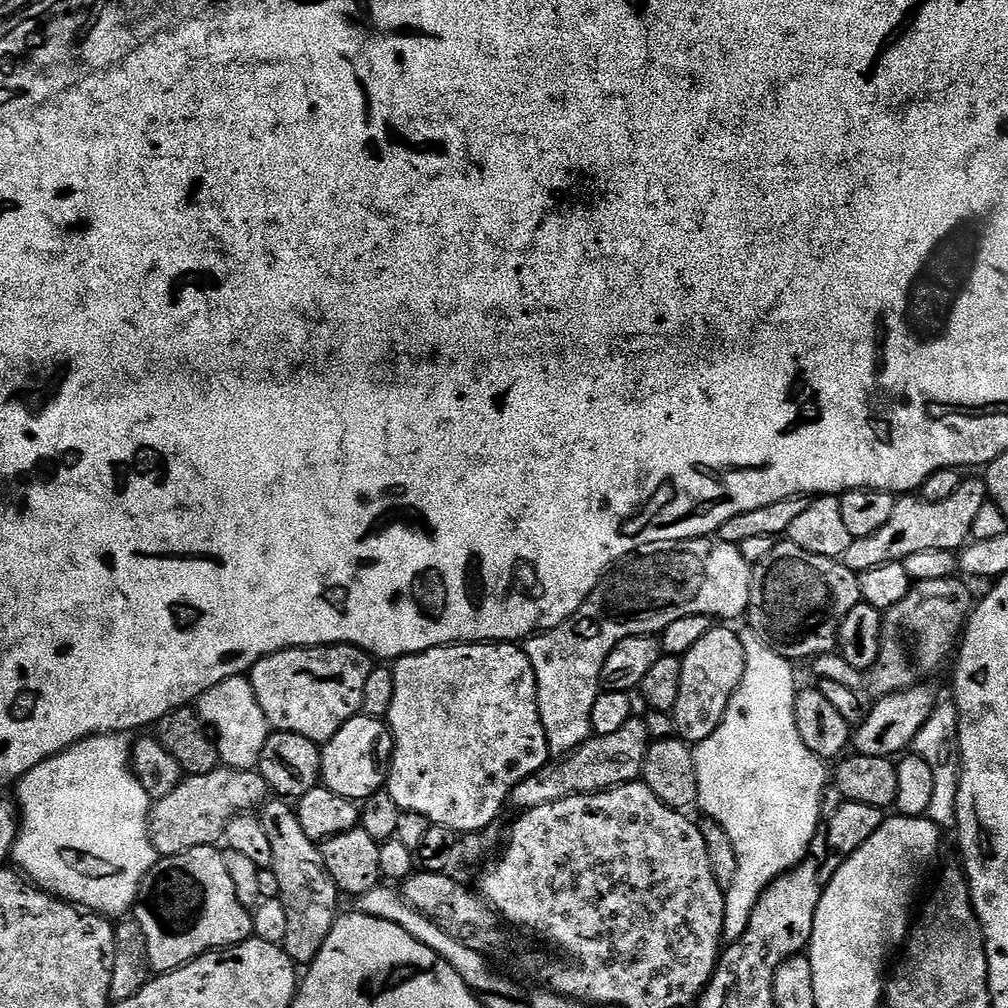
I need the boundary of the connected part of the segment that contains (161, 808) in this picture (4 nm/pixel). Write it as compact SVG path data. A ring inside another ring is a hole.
M221 766L215 768L210 774L185 775L177 788L170 790L166 798L155 801L152 805L152 811L148 817L148 833L152 839L152 845L156 847L161 857L177 856L186 850L207 844L219 845L223 841L226 826L237 814L248 814L259 809L269 799L269 796L268 784L256 770L238 770Z

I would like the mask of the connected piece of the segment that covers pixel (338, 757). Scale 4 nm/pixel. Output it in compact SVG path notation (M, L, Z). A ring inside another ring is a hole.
M363 714L350 718L328 740L323 741L320 749L320 779L323 787L347 800L363 802L376 792L381 791L388 783L388 770L392 767L392 729L379 716Z

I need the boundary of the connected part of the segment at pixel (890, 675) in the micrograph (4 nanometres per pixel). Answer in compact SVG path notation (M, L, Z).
M951 576L934 578L934 582L917 580L898 606L883 613L879 658L866 676L873 697L907 692L925 683L929 679L927 676L934 675L943 666L944 659L953 655L974 607L974 595L963 582Z

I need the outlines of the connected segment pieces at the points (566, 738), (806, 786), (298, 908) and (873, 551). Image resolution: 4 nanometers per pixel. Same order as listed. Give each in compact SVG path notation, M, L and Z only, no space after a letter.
M718 538L680 540L676 544L661 547L659 550L648 550L643 554L633 555L631 558L625 559L619 566L613 567L608 575L601 580L599 586L593 590L592 596L586 598L584 605L569 620L562 622L557 628L549 628L543 632L537 632L535 636L530 636L527 640L523 641L522 647L530 658L530 666L534 666L534 678L536 679L536 689L538 690L538 710L542 718L542 726L546 730L546 742L548 743L549 753L556 758L570 756L575 748L581 748L584 743L592 739L594 735L592 731L592 711L594 710L594 702L602 691L600 682L602 666L606 662L610 650L614 650L614 646L618 646L618 642L622 642L631 636L656 636L664 632L666 626L670 626L670 622L678 622L678 618L711 616L720 622L732 622L728 620L736 620L739 616L741 619L747 613L748 603L750 602L752 569L753 565L748 564L746 558L742 558L737 545L727 544Z
M744 630L739 633L742 646L746 650L746 670L742 674L742 682L738 686L738 690L734 690L734 698L730 698L730 706L726 706L726 714L722 718L722 722L718 726L718 730L714 730L714 734L710 734L710 738L706 738L701 744L695 745L694 755L696 758L696 773L698 774L698 808L704 811L703 815L709 820L718 822L718 826L722 826L722 830L726 830L726 834L730 834L730 842L734 842L734 854L738 854L738 874L734 874L734 882L731 888L727 889L724 894L724 938L725 945L733 944L738 938L742 938L742 934L746 930L746 926L750 922L750 914L754 910L754 906L758 902L758 898L773 882L784 875L790 869L796 867L805 856L808 855L808 847L812 844L812 839L816 837L817 831L822 823L822 815L820 816L820 803L824 800L824 783L829 783L830 772L826 769L825 761L819 756L815 756L806 746L806 742L802 742L802 734L798 734L798 726L794 718L794 706L796 705L796 693L798 685L796 685L796 672L793 661L786 659L782 654L778 654L766 642L762 642L762 638L758 638L758 634L754 634L750 630Z
M269 799L263 805L259 818L270 838L270 846L274 846L271 870L274 874L278 874L278 882L275 887L280 890L289 916L295 918L286 941L288 957L297 966L310 965L314 962L314 958L318 958L318 950L322 950L322 946L326 942L328 928L324 926L322 928L304 928L304 924L300 920L322 919L335 906L338 889L322 862L320 844L306 838L306 833L302 831L302 822L298 822L296 817L296 809L287 799Z
M965 479L954 490L954 495L946 498L946 502L926 502L921 500L919 495L904 494L896 501L894 514L890 514L886 526L874 534L870 534L861 540L853 540L850 550L842 557L842 563L854 573L869 572L878 566L887 564L899 564L910 554L918 554L921 550L946 550L947 552L956 552L965 547L972 540L972 527L974 526L974 517L982 510L984 504L989 503L988 485L983 479L968 480Z

